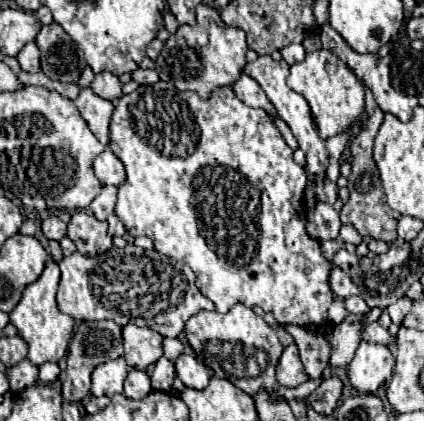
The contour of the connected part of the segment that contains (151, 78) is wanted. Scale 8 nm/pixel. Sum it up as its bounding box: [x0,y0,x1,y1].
[132,68,160,86]

